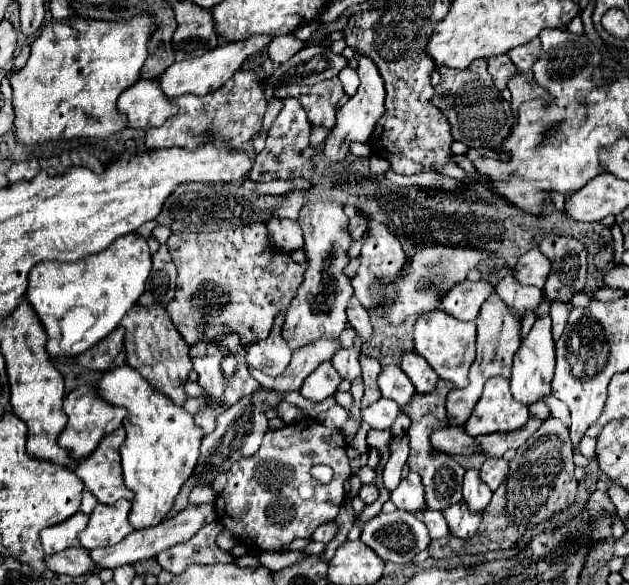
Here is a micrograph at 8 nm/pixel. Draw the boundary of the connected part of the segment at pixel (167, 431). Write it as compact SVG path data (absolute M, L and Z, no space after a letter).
M128 363L108 369L96 385L96 395L106 403L124 407L128 411L124 417L126 439L120 445L120 455L124 483L136 493L132 501L130 523L134 529L154 527L172 509L176 495L192 475L204 433L194 423L194 415L190 415L184 407L174 405L166 395L152 389L150 383Z

